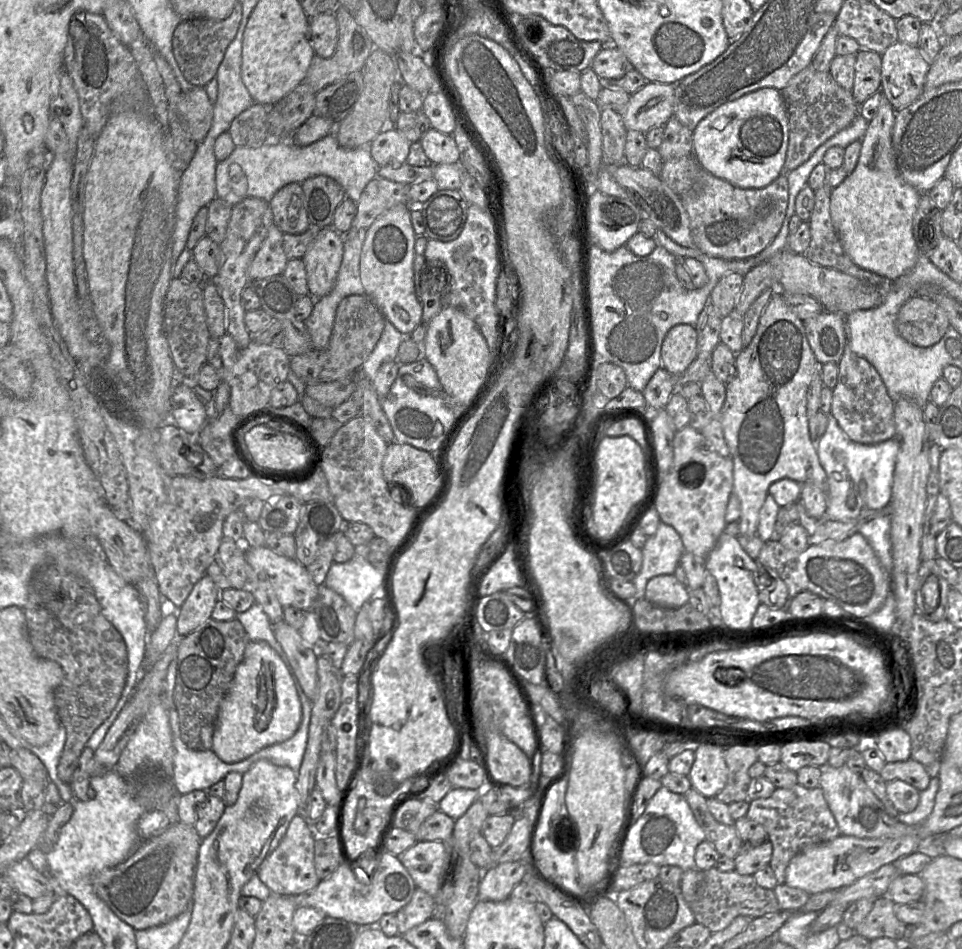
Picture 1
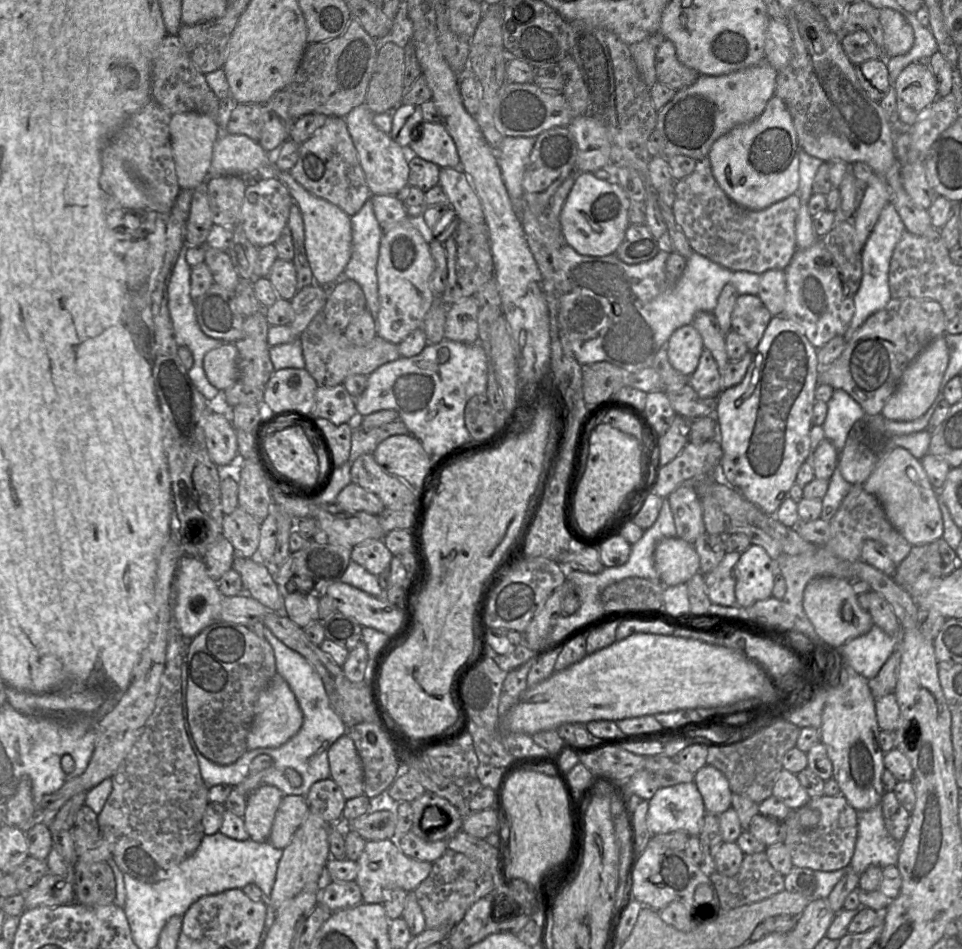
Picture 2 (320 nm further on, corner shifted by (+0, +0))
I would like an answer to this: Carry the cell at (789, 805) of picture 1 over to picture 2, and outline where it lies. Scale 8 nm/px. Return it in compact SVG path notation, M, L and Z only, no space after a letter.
M823 794L811 797L806 805L820 814L820 820L814 828L803 828L800 825L797 810L791 810L783 821L786 831L783 843L791 855L793 865L815 871L836 871L850 866L857 840L858 811L848 803L842 794L837 796Z

